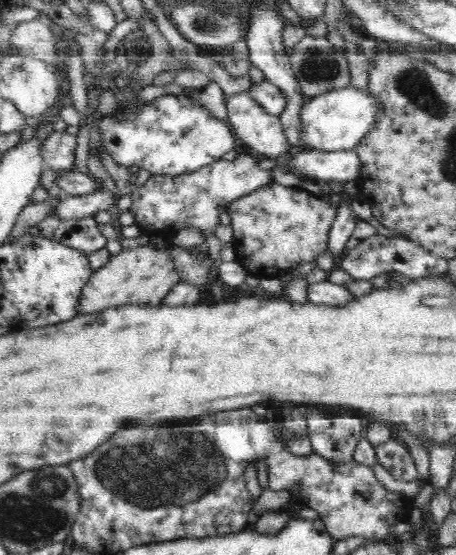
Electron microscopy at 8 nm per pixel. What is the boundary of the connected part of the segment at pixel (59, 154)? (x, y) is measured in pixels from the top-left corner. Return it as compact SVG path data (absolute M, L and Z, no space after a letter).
M65 131L50 133L42 143L41 158L45 168L54 170L69 170L75 163L75 150L77 149L76 136Z

